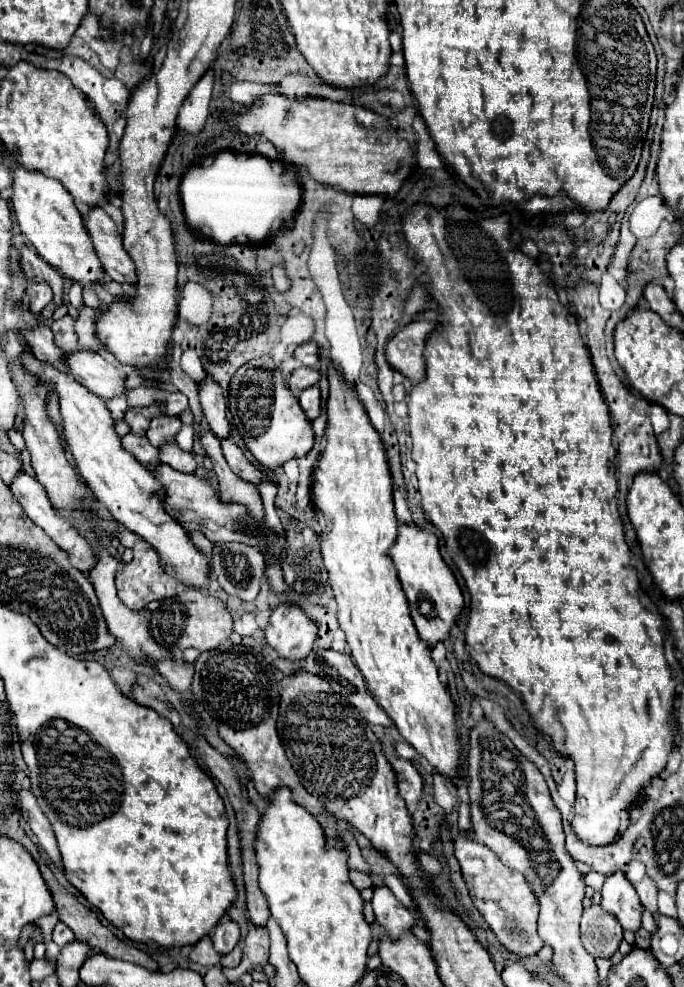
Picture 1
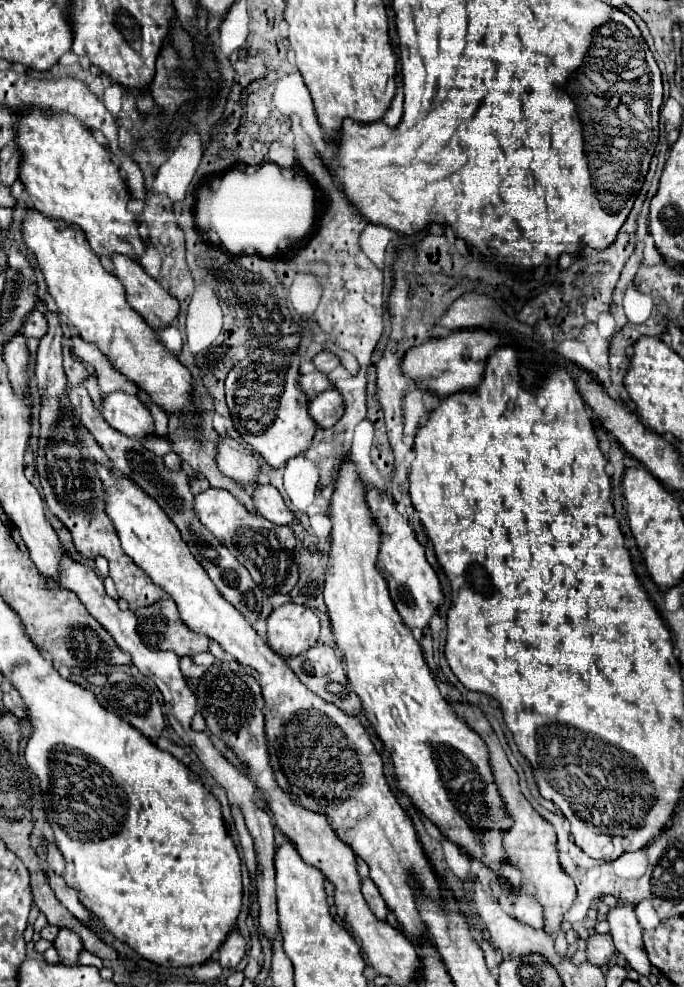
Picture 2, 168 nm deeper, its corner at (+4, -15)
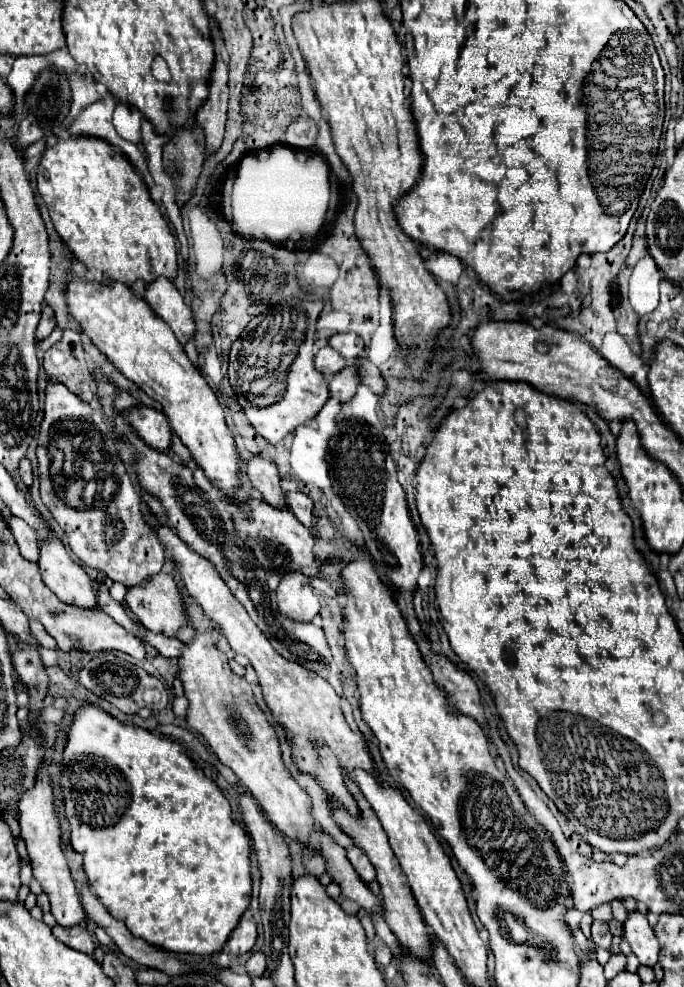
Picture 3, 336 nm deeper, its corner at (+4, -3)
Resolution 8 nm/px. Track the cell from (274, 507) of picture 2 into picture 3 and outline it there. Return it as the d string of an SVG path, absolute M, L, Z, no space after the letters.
M284 492L284 500L290 506L292 514L300 520L300 524L312 526L312 508L314 508L314 502L306 494L302 494L302 492Z

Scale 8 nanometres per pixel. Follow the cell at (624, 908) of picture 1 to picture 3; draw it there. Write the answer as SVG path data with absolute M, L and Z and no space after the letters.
M628 912L628 918L624 922L624 938L628 940L642 966L656 966L660 946L652 932L652 926L642 912Z

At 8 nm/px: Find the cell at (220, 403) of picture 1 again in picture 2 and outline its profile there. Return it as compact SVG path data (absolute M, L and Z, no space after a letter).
M224 437L218 444L218 468L222 474L244 488L254 488L260 482L258 454L229 437Z

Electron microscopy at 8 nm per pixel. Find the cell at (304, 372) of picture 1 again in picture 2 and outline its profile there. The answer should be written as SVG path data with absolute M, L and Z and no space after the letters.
M312 370L310 374L300 376L300 388L302 388L310 398L314 398L316 394L320 394L320 392L328 390L330 386L332 386L332 382L330 382L328 374L324 374L324 372Z

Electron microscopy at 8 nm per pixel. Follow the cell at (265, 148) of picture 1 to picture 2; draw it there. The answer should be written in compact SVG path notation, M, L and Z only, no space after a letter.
M274 142L270 146L270 156L266 158L266 162L274 162L280 168L294 168L294 164L296 164L294 146L284 146L282 142Z

